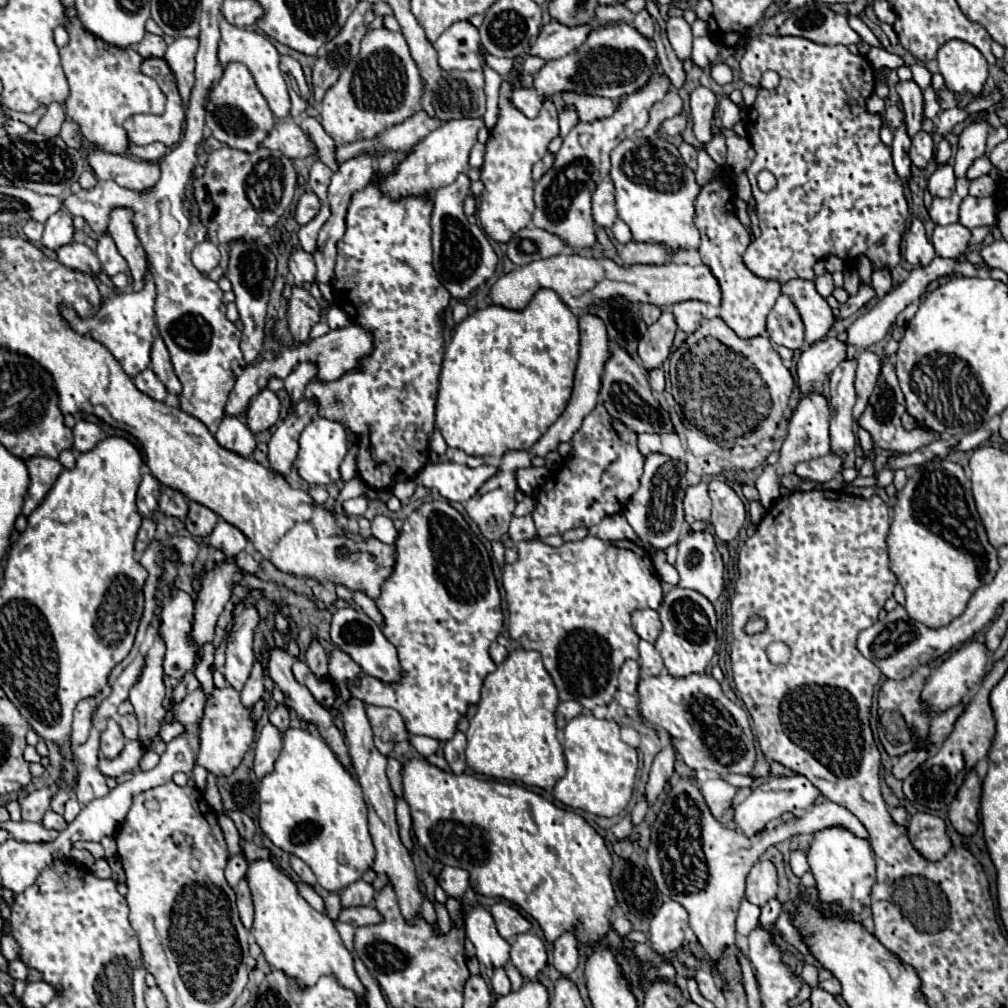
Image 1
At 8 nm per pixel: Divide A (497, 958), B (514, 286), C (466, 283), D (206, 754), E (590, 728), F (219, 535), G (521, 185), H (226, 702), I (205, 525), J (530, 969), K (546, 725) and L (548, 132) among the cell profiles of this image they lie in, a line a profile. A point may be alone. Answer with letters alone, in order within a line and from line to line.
A
B
C
D H
E
F
G L
I
J
K

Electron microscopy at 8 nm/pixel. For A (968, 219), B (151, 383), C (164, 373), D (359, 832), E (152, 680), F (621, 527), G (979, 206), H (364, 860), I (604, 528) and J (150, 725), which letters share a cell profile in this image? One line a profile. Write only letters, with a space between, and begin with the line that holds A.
A G
B
C
D H
E J
F I

